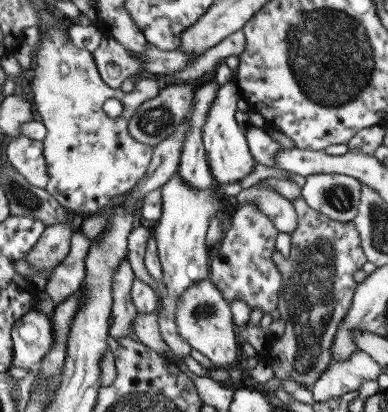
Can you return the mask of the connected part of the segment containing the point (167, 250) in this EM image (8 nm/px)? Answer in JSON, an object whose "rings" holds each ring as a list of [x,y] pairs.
{"rings":[[[177,171],[165,185],[160,187],[161,214],[151,228],[152,238],[156,243],[156,253],[162,270],[165,287],[158,291],[160,302],[155,310],[160,330],[160,337],[169,347],[171,354],[182,359],[192,349],[177,332],[174,323],[174,310],[178,296],[190,284],[208,278],[208,250],[205,246],[205,233],[209,227],[209,219],[219,212],[219,199],[213,190],[196,189],[177,174]]]}

